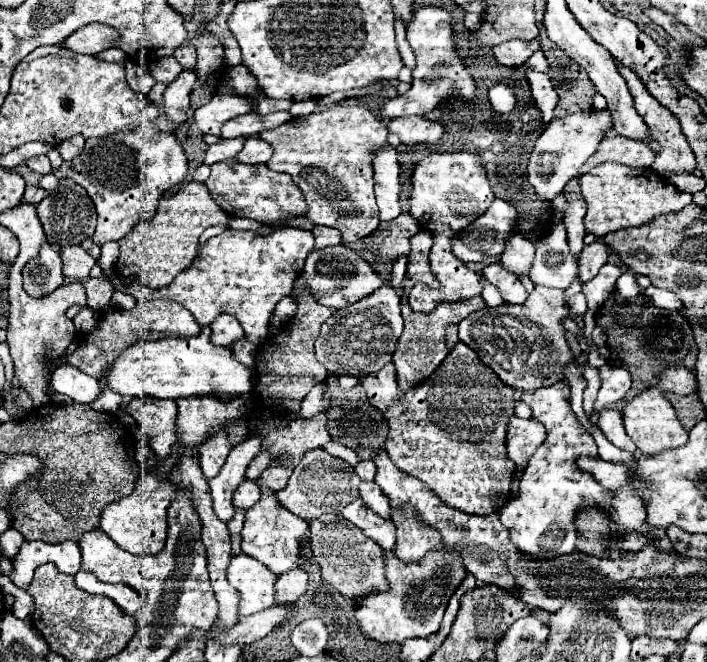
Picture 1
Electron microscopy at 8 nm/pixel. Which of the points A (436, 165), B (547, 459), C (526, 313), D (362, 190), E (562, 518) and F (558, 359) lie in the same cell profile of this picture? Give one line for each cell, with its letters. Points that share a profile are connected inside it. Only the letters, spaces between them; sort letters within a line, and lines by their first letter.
A
B E
C F
D

